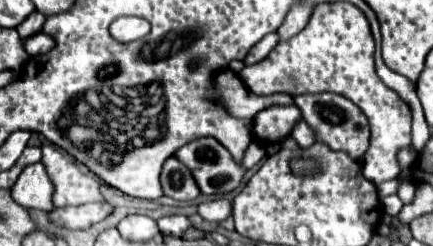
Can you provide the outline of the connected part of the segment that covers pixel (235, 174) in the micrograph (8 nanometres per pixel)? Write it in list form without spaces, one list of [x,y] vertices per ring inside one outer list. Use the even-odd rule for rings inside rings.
[[[210,137],[184,145],[176,157],[192,171],[204,195],[222,197],[234,191],[246,173],[246,167],[234,161],[234,157]]]

